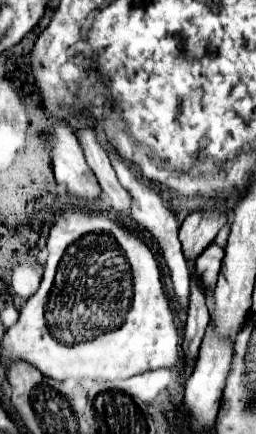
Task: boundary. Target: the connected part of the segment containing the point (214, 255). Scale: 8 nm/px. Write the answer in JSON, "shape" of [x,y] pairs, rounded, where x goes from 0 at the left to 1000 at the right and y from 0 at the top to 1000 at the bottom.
{"shape":[[[828,560],[773,597],[758,611],[758,629],[773,634],[789,661],[797,661],[797,680],[820,680],[828,666],[844,661],[844,643],[859,629],[859,601],[875,592],[875,574],[859,574],[844,560]]]}

